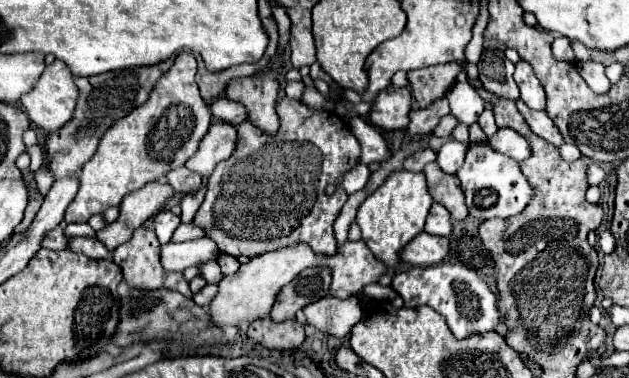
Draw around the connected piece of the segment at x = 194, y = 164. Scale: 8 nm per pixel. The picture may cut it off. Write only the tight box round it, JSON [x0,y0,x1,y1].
[186,120,236,176]

